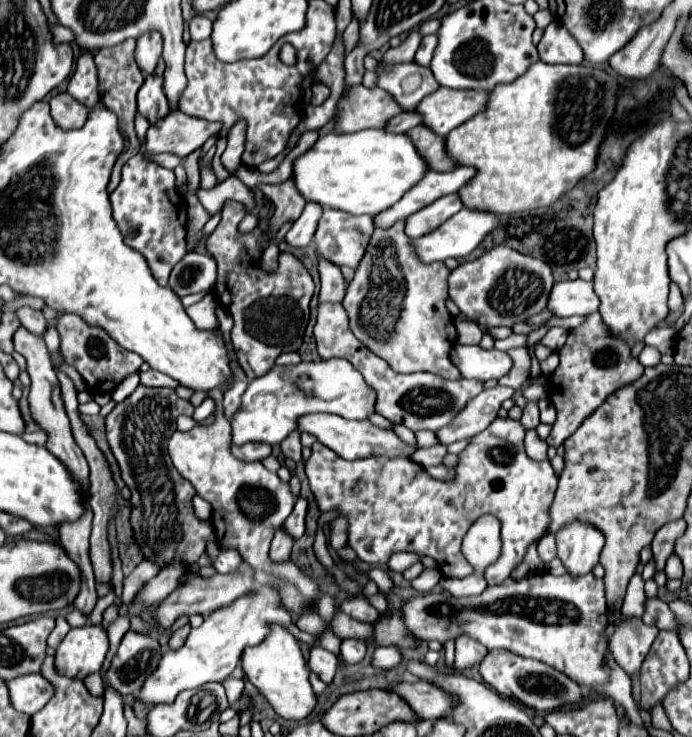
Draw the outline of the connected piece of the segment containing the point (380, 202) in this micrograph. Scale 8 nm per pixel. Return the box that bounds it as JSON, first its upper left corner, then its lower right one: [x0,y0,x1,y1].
[292,129,428,215]

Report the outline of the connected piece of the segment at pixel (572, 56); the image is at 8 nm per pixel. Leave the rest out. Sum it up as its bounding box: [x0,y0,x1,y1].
[538,21,582,65]

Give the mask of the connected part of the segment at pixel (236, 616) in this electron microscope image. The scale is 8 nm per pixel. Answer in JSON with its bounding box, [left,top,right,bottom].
[134,585,292,707]

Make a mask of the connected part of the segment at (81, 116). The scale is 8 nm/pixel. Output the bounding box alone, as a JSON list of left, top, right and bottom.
[50,93,90,131]

